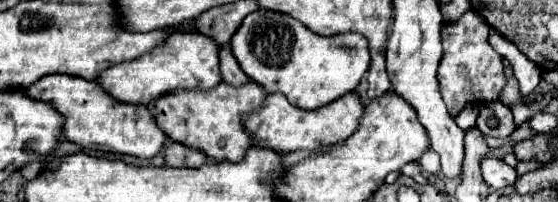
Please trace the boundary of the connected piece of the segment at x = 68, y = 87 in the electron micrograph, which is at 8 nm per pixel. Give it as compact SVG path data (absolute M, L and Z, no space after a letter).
M47 75L25 89L25 95L35 101L51 103L65 117L63 137L87 149L101 149L107 153L133 155L151 159L163 149L165 133L155 125L153 115L145 105L125 105L107 95L97 81L77 79L73 75Z

